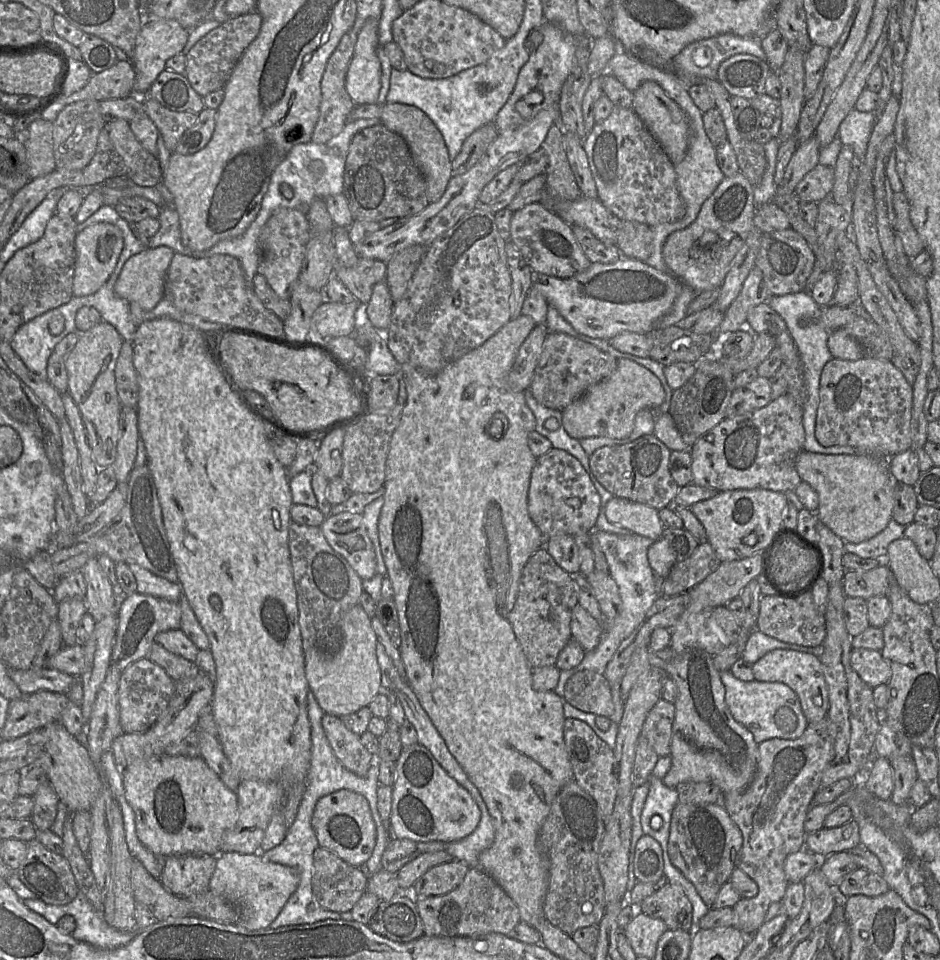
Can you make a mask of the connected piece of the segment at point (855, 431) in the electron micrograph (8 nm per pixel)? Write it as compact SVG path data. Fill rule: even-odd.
M832 359L824 366L819 387L815 438L820 446L849 446L859 454L892 458L912 445L912 387L886 359Z

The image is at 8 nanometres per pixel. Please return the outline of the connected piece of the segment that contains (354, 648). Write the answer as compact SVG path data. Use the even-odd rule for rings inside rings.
M358 603L340 621L342 644L336 653L325 652L319 647L304 651L309 690L325 714L341 717L355 713L380 694L382 673L376 654L378 640L371 620Z

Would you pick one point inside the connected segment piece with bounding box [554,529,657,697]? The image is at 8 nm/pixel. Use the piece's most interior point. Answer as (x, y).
(627, 560)

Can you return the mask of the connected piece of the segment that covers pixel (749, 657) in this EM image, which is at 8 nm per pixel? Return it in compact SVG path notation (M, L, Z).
M754 631L748 638L741 659L749 664L754 664L768 652L775 649L790 649L815 655L817 658L823 653L823 648L814 648L787 644L769 637L760 631Z

